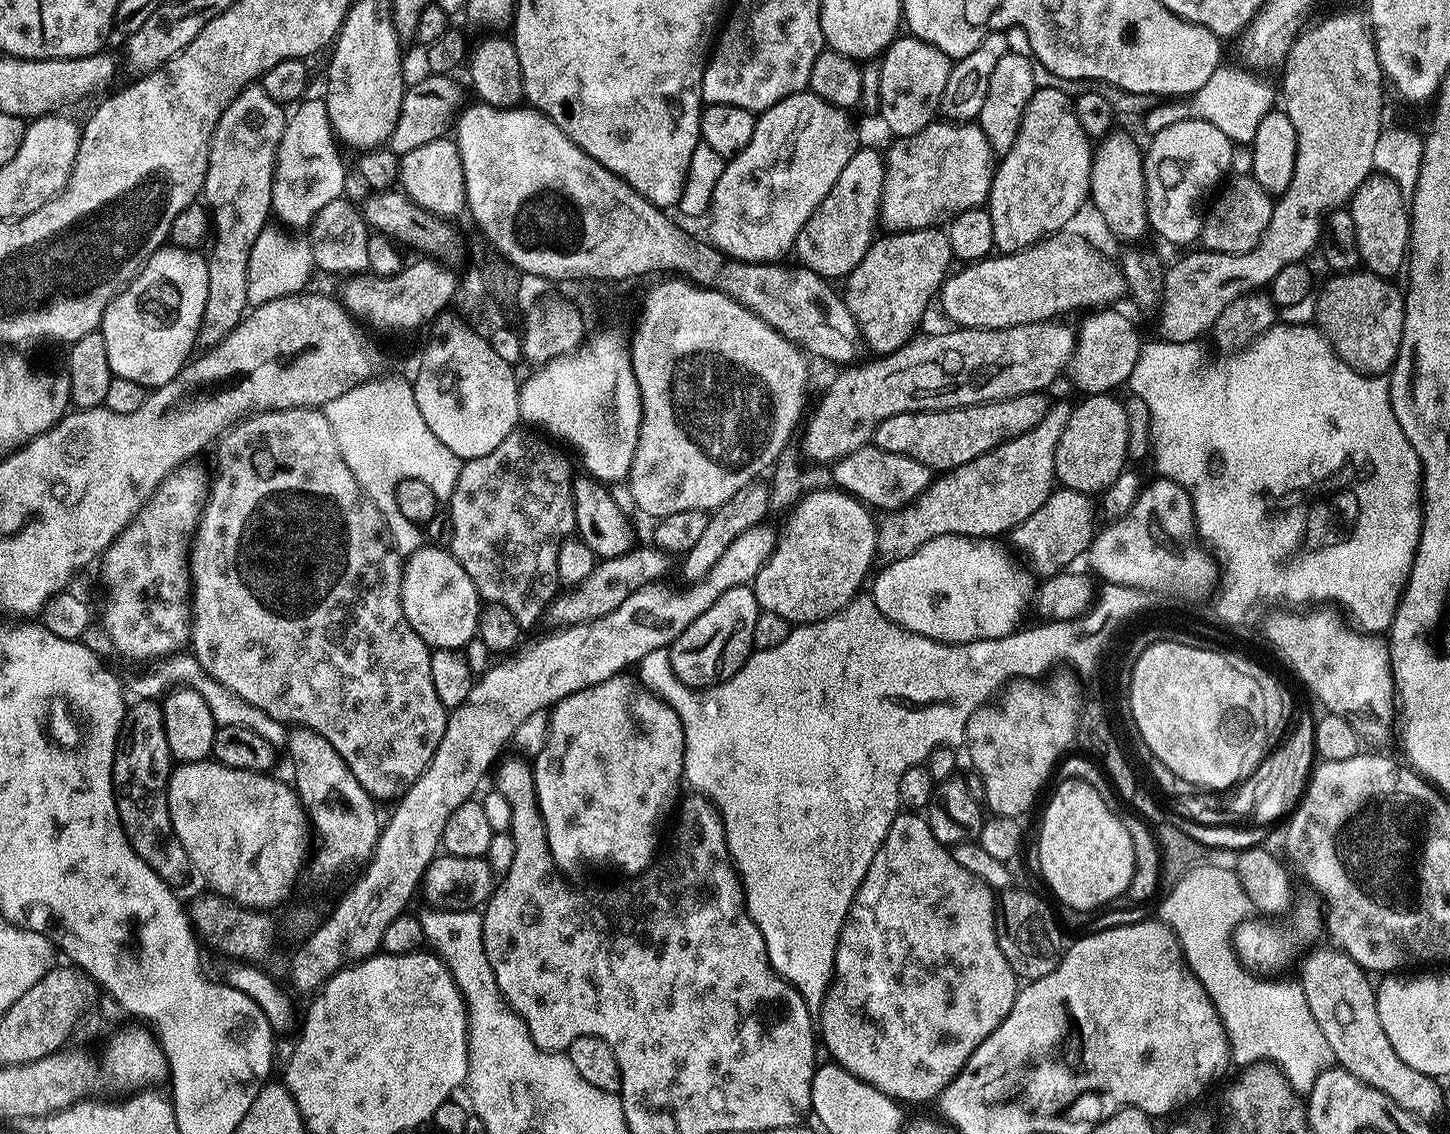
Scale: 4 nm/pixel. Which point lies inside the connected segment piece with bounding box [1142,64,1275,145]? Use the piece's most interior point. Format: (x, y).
(1234, 99)

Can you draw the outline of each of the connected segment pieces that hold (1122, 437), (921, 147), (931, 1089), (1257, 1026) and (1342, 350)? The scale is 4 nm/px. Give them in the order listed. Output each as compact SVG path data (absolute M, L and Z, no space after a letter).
M1106 392L1088 394L1083 399L1073 407L1070 422L1062 430L1062 438L1058 438L1056 478L1067 491L1100 494L1126 471L1130 460L1125 401Z
M933 122L913 136L893 139L884 162L882 224L894 232L947 225L958 214L987 205L994 173L993 148L976 122Z
M907 810L896 815L882 846L874 854L874 862L870 862L870 870L866 870L866 878L862 878L862 886L857 890L848 911L836 951L836 974L824 1005L818 1012L818 1032L822 1037L822 1044L829 1048L831 1059L897 1102L909 1100L912 1104L920 1104L923 1100L935 1101L944 1087L962 1070L962 1066L966 1066L970 1054L974 1054L974 1050L978 1050L978 1046L982 1046L982 1042L986 1042L986 1038L994 1030L998 1030L998 1026L1002 1026L1006 1014L1010 1014L1016 1001L1018 977L1014 970L1010 970L1010 962L1006 962L1006 954L1002 954L996 937L997 908L998 900L993 889L987 888L977 876L970 874L970 870L958 866L951 851L940 844L938 838L934 838L934 830L930 830L923 815Z
M1207 864L1193 867L1167 889L1168 897L1160 904L1159 919L1176 935L1188 969L1204 987L1228 1039L1231 1063L1253 1066L1267 1062L1283 1073L1294 1093L1306 1094L1318 1074L1333 1063L1330 1042L1326 1042L1326 1034L1314 1022L1299 982L1263 980L1237 956L1234 937L1249 919L1247 916L1253 915L1252 900L1233 869L1231 872Z
M1357 270L1355 272L1345 272L1336 274L1331 277L1333 280L1324 288L1324 293L1319 293L1316 302L1316 318L1315 323L1318 325L1320 332L1330 342L1330 346L1342 358L1342 362L1349 364L1354 370L1358 370L1363 376L1382 376L1391 369L1396 362L1396 355L1400 349L1402 342L1402 326L1404 325L1404 292L1401 289L1396 289L1391 279L1383 276L1375 276L1373 272L1367 270Z

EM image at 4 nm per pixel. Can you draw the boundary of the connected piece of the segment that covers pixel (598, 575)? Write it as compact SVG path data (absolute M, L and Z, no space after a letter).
M634 546L626 554L616 556L613 560L601 559L590 578L586 578L579 588L557 595L552 602L551 615L556 615L560 619L559 623L564 626L602 618L602 614L618 610L618 606L622 606L622 602L626 602L630 594L642 590L647 584L663 581L668 572L669 553L655 546L647 547Z

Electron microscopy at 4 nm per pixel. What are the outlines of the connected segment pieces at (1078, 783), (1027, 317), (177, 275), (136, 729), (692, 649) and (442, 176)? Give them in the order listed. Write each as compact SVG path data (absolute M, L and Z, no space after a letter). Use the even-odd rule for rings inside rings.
M1060 780L1057 785L1044 808L1044 821L1040 824L1040 872L1049 890L1066 907L1088 912L1127 893L1134 874L1134 846L1123 819L1114 813L1108 816L1108 808L1104 808L1107 801L1094 786L1084 780Z
M1053 234L1040 241L1039 244L1033 244L1030 248L1024 248L1021 252L1009 252L1007 254L993 254L986 260L977 260L968 262L963 265L961 272L953 271L951 275L945 279L939 293L938 304L944 307L944 312L953 321L953 325L962 328L985 328L986 330L998 330L999 328L1009 328L1010 326L1022 326L1023 324L1033 324L1034 322L1042 322L1043 320L1055 320L1063 317L1063 312L1072 312L1075 308L1090 308L1088 310L1096 310L1101 306L1108 306L1111 300L1116 300L1121 295L1125 295L1124 273L1120 271L1115 263L1111 264L1098 249L1092 244L1087 244L1080 236L1068 236L1069 234Z
M171 246L156 251L127 290L110 302L100 323L98 331L106 338L112 375L130 378L146 390L161 388L173 380L196 348L207 289L208 262L203 251Z
M137 699L124 714L124 727L116 743L112 767L112 788L116 792L116 809L128 841L166 883L179 886L190 873L186 850L172 829L168 809L168 775L174 761L164 733L161 705L151 699Z
M751 587L731 588L706 610L706 614L698 614L676 641L668 648L670 666L674 674L686 686L697 690L721 684L729 680L748 661L754 649L754 622L758 622L758 614L762 611L756 600L755 591Z
M441 138L434 142L426 142L426 146L418 146L410 150L410 154L399 157L399 187L405 196L417 207L424 209L436 218L456 216L466 208L468 195L462 170L462 158L456 148L455 139Z

